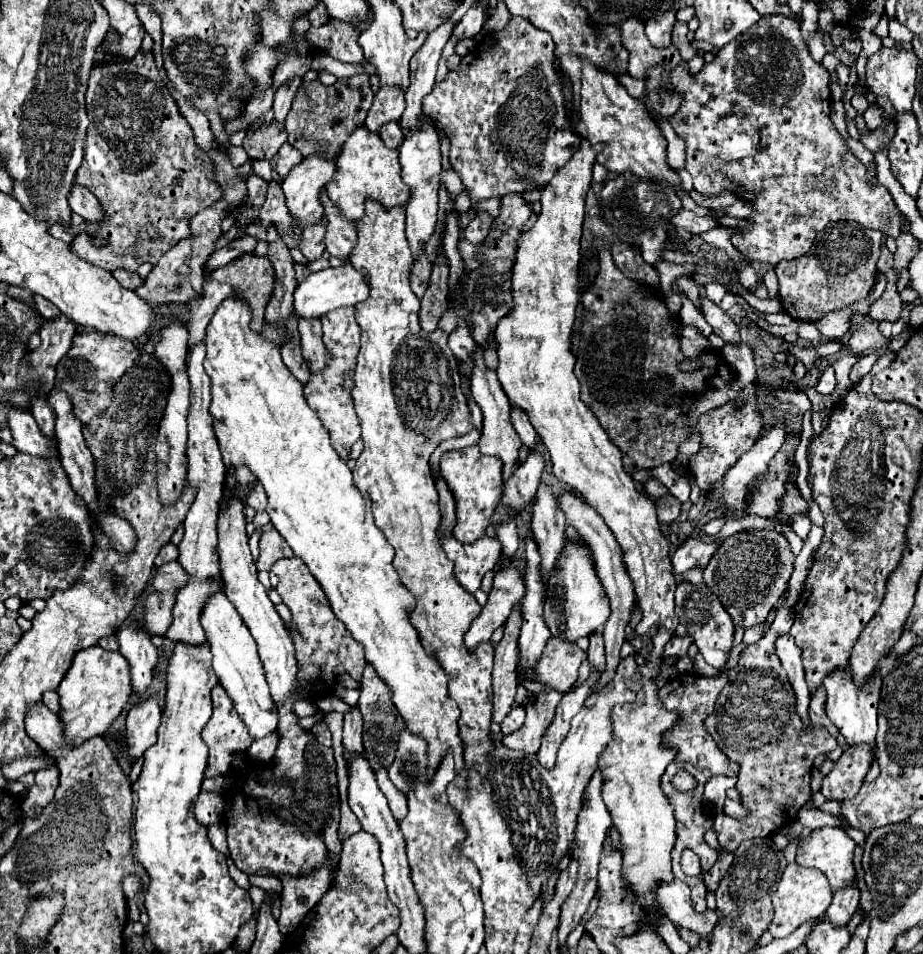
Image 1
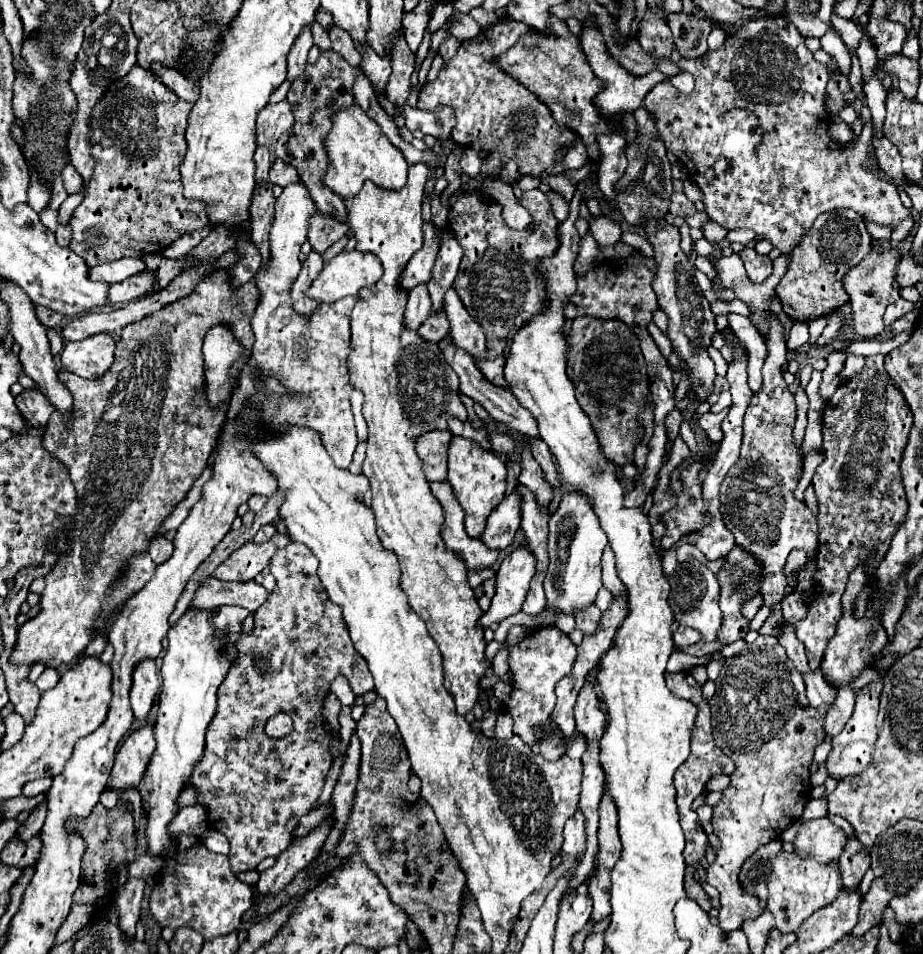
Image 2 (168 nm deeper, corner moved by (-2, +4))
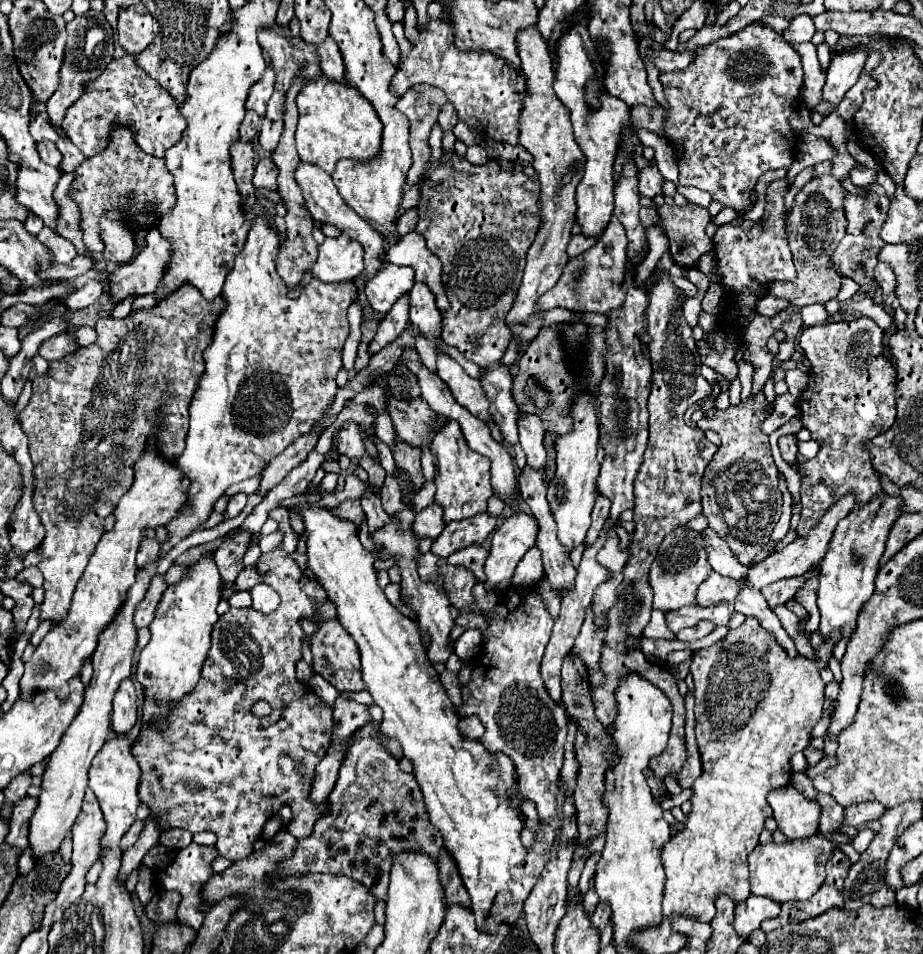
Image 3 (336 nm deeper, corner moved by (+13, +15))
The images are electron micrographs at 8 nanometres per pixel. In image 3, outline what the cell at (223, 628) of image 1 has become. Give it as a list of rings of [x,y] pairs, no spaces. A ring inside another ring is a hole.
[[[239,591],[227,600],[231,607],[249,608],[252,606],[252,598],[249,591]]]

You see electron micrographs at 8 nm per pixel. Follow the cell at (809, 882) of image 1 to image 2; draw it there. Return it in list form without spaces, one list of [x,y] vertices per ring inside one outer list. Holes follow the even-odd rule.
[[[781,851],[773,861],[773,871],[769,875],[769,911],[773,913],[775,927],[785,933],[795,933],[803,921],[813,915],[817,909],[833,903],[837,895],[843,889],[839,867],[835,863],[831,865],[821,865],[813,859],[801,859],[795,853],[785,853]]]

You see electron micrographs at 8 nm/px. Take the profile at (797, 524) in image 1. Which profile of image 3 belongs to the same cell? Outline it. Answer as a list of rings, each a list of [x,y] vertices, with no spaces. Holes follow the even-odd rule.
[[[809,440],[806,442],[798,441],[798,448],[800,455],[807,459],[813,459],[820,449],[820,444],[816,440]]]

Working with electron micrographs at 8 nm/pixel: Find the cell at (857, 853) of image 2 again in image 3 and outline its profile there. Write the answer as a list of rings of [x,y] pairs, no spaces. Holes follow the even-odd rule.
[[[816,794],[816,802],[820,804],[820,832],[832,834],[842,826],[844,808],[836,804],[836,800],[832,800],[828,794]]]

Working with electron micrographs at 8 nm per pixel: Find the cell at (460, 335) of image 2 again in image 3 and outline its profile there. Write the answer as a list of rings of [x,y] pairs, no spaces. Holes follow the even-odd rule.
[[[410,232],[400,236],[392,248],[388,248],[388,262],[396,266],[410,266],[414,268],[414,280],[424,282],[436,294],[436,304],[440,310],[448,308],[448,300],[440,282],[440,260],[426,248],[424,238],[418,232]]]

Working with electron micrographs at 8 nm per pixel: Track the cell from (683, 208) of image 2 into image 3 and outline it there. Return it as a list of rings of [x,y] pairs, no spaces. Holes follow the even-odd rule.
[[[650,164],[646,168],[642,168],[638,172],[638,190],[642,196],[648,196],[648,198],[654,198],[656,194],[662,194],[662,174],[658,172],[656,164]]]

